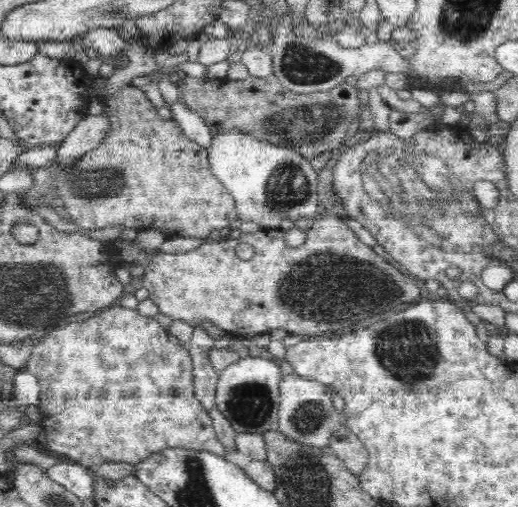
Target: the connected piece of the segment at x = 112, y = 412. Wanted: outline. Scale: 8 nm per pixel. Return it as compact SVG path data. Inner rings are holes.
M118 304L97 311L93 317L79 322L70 322L63 328L56 327L42 333L32 345L30 359L26 361L24 369L34 375L40 386L39 413L42 413L42 429L44 429L44 447L54 455L64 455L66 460L74 461L84 467L100 466L108 462L126 462L132 465L141 463L151 454L162 453L172 447L184 450L207 451L209 454L224 458L228 453L227 446L218 439L212 425L212 419L194 395L193 363L189 349L185 345L174 345L168 341L168 331L160 326L156 318L138 314L137 310L126 309Z

